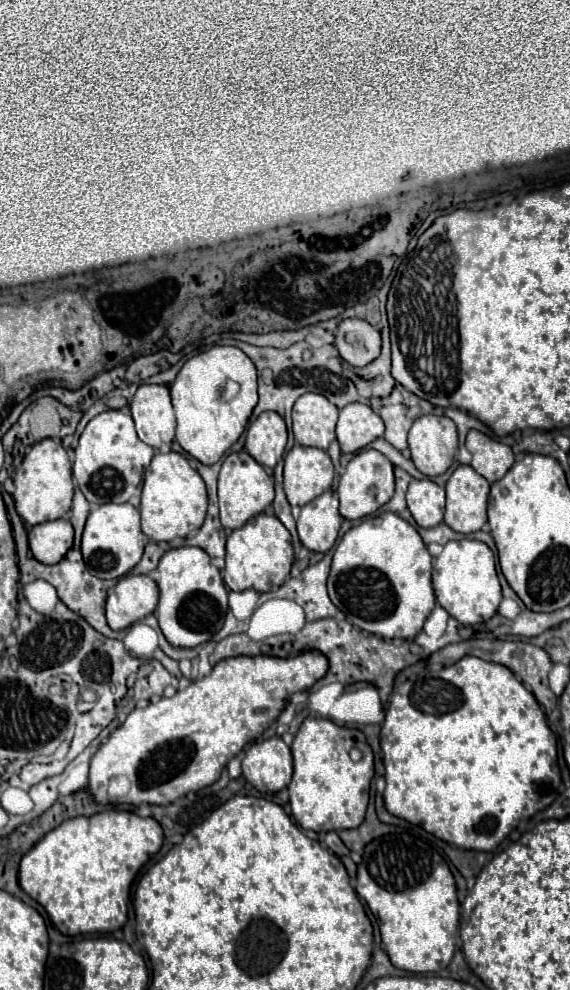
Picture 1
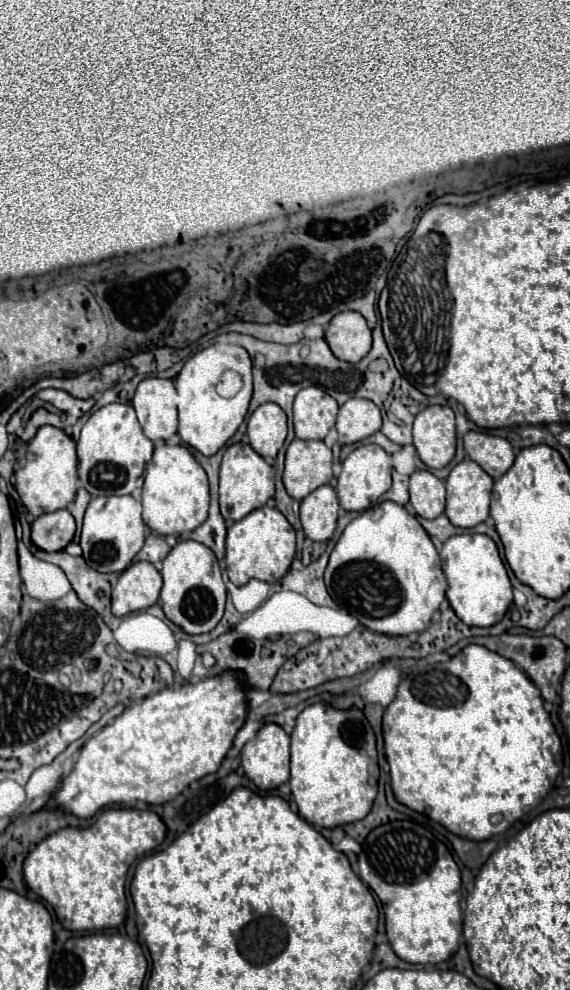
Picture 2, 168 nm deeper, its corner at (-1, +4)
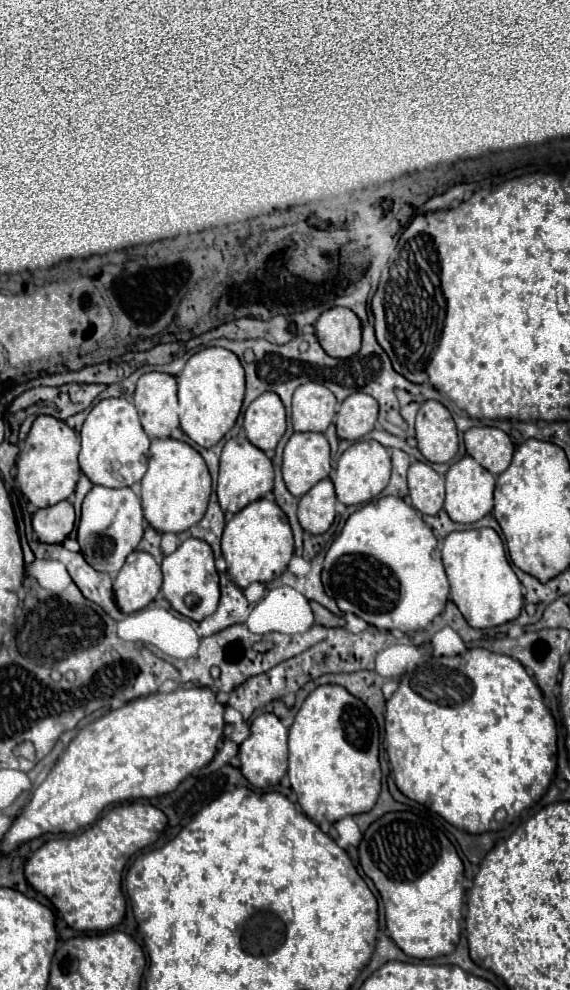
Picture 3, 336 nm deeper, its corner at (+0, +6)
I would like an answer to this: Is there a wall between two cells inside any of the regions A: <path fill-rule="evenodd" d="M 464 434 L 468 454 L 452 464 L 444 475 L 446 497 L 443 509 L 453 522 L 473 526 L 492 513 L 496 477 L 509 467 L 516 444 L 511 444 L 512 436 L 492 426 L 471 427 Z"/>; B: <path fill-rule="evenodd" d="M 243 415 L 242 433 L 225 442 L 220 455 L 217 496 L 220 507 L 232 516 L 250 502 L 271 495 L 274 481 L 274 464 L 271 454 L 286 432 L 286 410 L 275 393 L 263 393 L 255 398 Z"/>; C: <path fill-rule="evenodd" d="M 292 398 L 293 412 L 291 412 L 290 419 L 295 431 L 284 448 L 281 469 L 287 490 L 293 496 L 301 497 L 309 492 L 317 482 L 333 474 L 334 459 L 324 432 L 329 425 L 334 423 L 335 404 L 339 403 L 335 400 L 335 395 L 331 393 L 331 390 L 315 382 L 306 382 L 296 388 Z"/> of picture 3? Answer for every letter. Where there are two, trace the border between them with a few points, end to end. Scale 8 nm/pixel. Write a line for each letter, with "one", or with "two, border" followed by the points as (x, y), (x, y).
A: two, border (467, 454), (482, 465), (496, 476)
B: two, border (241, 433), (255, 445), (269, 454)
C: two, border (294, 432), (319, 431), (323, 433)

